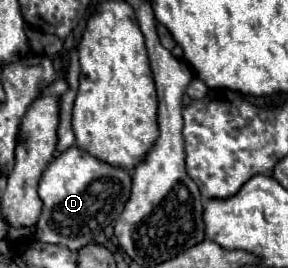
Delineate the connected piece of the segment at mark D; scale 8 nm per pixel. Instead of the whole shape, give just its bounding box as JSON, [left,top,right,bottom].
[35,147,131,249]

